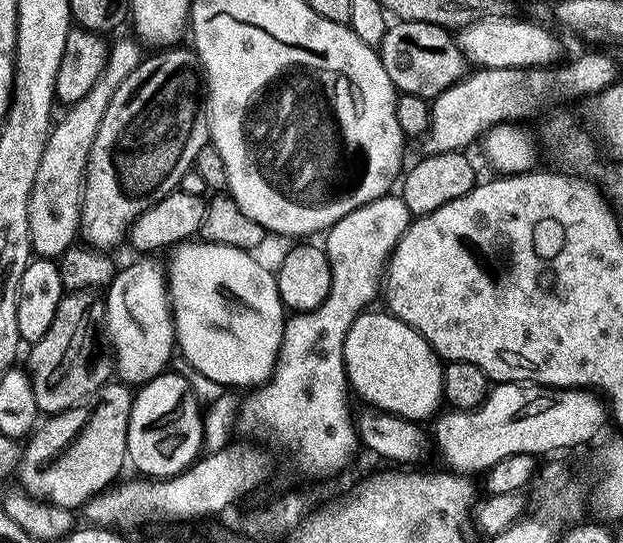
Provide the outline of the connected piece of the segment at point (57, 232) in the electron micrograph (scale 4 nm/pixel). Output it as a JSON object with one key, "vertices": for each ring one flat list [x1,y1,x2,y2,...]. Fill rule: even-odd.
{"vertices":[[132,42,112,44,109,63,105,66,100,81,93,86,91,93,87,93,87,97,72,104,66,110,69,112,52,124,29,198,29,246,34,256,56,260,65,254,67,248,74,246,78,238,81,230,81,197,85,186,85,170,91,145,95,145,95,133,99,133,99,121,103,121,115,89,119,89,121,82,137,68,143,58,142,44]]}

